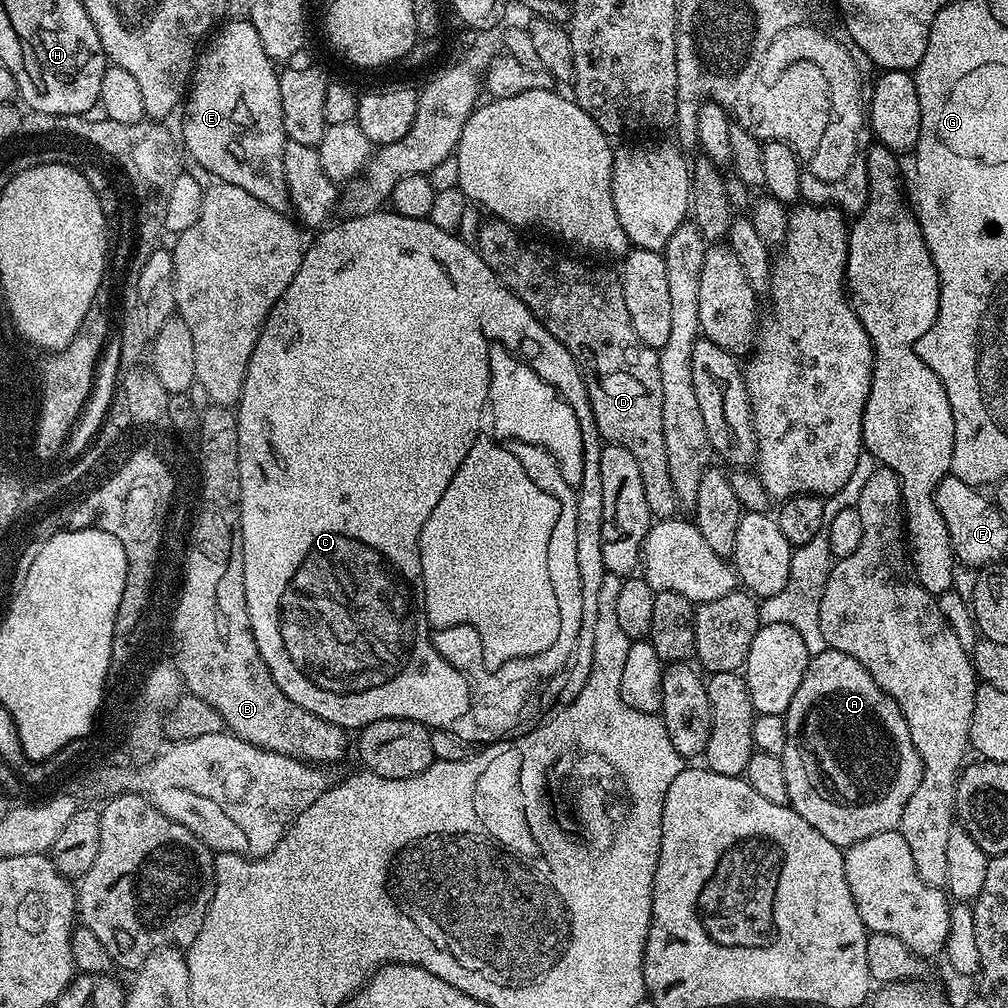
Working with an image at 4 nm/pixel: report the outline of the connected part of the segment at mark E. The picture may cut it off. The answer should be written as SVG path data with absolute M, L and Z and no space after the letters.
M227 21L203 45L190 77L183 112L182 134L180 133L183 149L186 152L188 150L206 171L214 175L212 177L221 183L241 187L271 209L285 213L291 207L282 163L288 139L282 126L280 77L275 63L264 51L262 40L251 21Z

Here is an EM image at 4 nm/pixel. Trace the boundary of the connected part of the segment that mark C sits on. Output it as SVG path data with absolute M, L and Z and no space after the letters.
M377 210L368 212L364 216L353 215L351 218L344 219L348 220L342 221L341 224L333 223L331 225L330 229L332 232L328 236L320 232L307 245L311 248L312 252L305 247L302 266L298 270L298 274L294 274L294 278L290 282L290 286L286 286L282 298L278 298L278 302L274 302L274 306L262 326L262 334L258 334L258 342L254 346L254 354L250 354L250 362L246 366L246 378L240 391L240 399L234 408L238 430L238 471L241 475L240 545L244 551L246 610L250 614L250 626L254 634L254 642L258 642L258 654L262 654L262 662L266 662L266 666L270 670L274 682L278 684L278 690L282 690L282 694L286 694L286 698L290 698L290 702L296 702L298 706L302 706L302 710L310 710L310 714L318 714L318 718L322 718L331 724L336 724L339 728L345 730L351 730L351 728L353 730L359 730L367 726L370 722L378 722L386 718L406 718L407 720L413 720L419 724L426 725L429 730L448 730L459 722L468 713L468 709L472 707L474 688L470 683L469 677L467 680L463 676L465 673L457 668L456 665L450 663L432 645L432 632L430 631L428 615L424 613L424 583L422 582L422 562L420 561L420 535L422 534L422 526L426 522L426 518L430 518L430 513L433 512L434 506L438 506L438 501L442 499L442 494L446 494L446 486L450 486L450 478L454 478L454 474L458 474L458 466L462 466L462 458L466 458L470 446L477 440L478 433L481 431L481 429L479 430L480 419L483 416L485 419L486 405L488 404L488 349L493 344L503 344L512 355L521 357L524 363L530 365L535 370L538 378L542 378L550 386L554 386L554 390L570 406L570 410L574 410L574 418L578 418L578 426L582 430L582 462L584 465L582 466L582 482L580 483L580 487L575 489L578 566L574 574L580 580L580 591L582 592L582 622L580 623L580 630L588 638L592 637L594 630L598 626L598 590L602 590L604 577L609 575L606 570L606 562L602 562L602 474L600 473L600 449L602 447L602 441L600 439L600 431L594 422L594 410L590 406L588 387L584 381L582 365L570 355L566 350L566 346L562 346L562 342L558 342L558 338L554 338L554 334L550 334L550 330L546 330L546 326L542 326L542 322L538 322L538 318L524 305L520 297L516 293L511 292L493 274L490 266L486 266L486 262L480 256L479 251L471 243L460 239L455 231L447 232L444 229L440 229L438 226L432 224L429 219L419 220L418 218L406 218L402 214L391 210Z

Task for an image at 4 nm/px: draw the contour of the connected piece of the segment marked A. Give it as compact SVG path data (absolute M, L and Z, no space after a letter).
M831 650L811 657L802 686L798 686L798 694L794 694L783 717L786 750L782 750L780 761L786 774L786 790L790 790L790 806L797 814L842 850L862 838L899 829L902 810L906 810L910 794L918 787L924 767L914 742L910 742L910 726L906 726L906 718L898 710L898 702L870 678L857 660Z

